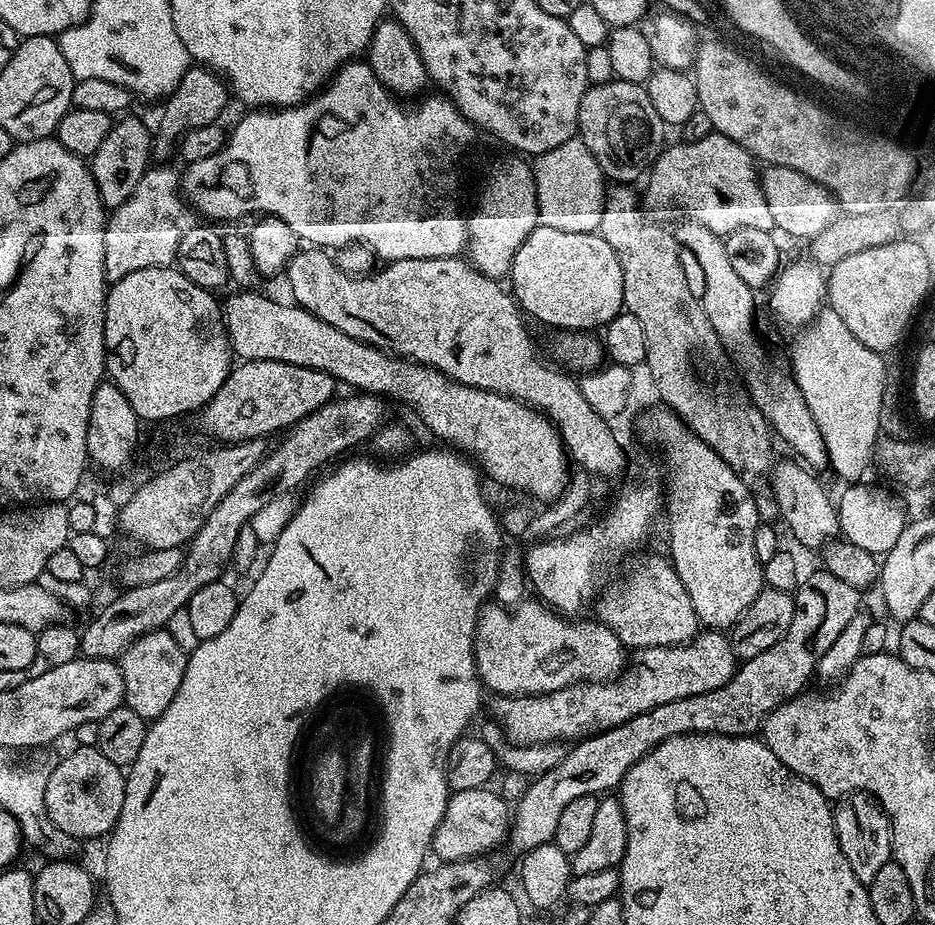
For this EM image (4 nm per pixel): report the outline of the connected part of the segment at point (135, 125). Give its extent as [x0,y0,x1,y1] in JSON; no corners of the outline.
[90,115,154,210]

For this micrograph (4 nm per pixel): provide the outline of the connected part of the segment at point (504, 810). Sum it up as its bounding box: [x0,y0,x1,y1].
[430,786,510,862]

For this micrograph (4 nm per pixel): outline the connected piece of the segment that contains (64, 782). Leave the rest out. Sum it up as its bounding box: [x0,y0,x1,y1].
[46,747,125,841]

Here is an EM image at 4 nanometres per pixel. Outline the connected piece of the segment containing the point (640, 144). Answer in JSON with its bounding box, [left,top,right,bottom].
[578,79,666,185]

